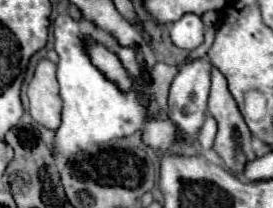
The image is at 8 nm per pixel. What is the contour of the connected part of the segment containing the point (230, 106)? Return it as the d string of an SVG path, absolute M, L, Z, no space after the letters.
M214 66L212 68L212 90L210 90L210 98L208 98L208 114L212 114L216 120L218 120L218 136L216 136L216 144L214 144L214 150L218 152L218 156L226 162L226 166L236 172L236 174L242 174L244 170L244 164L254 156L252 148L250 148L250 130L238 110L238 104L234 102L234 96L230 94L228 90L228 82L224 78L224 74Z

